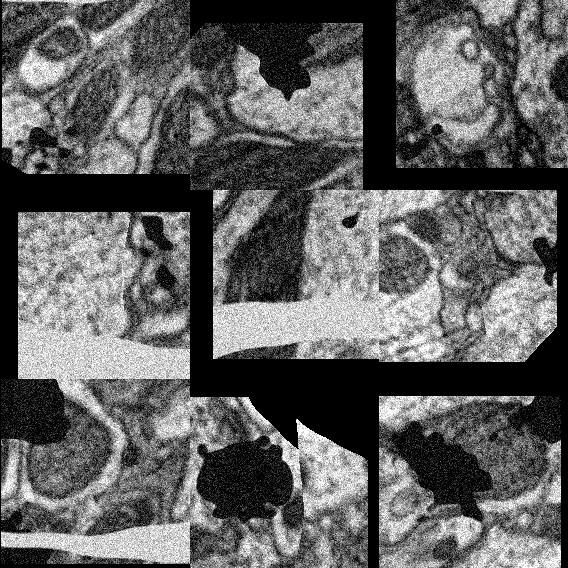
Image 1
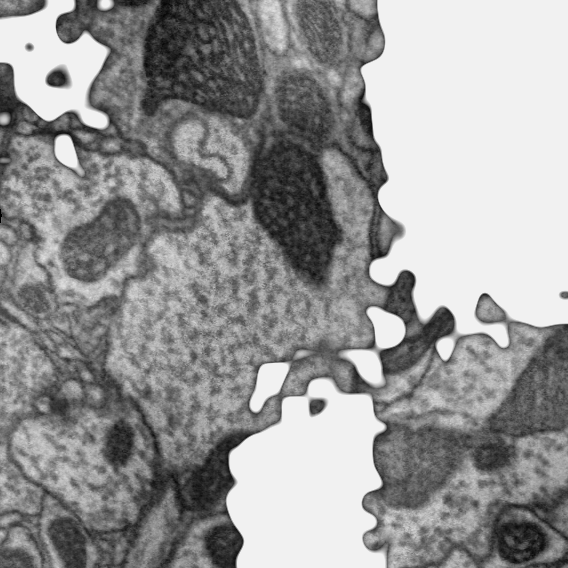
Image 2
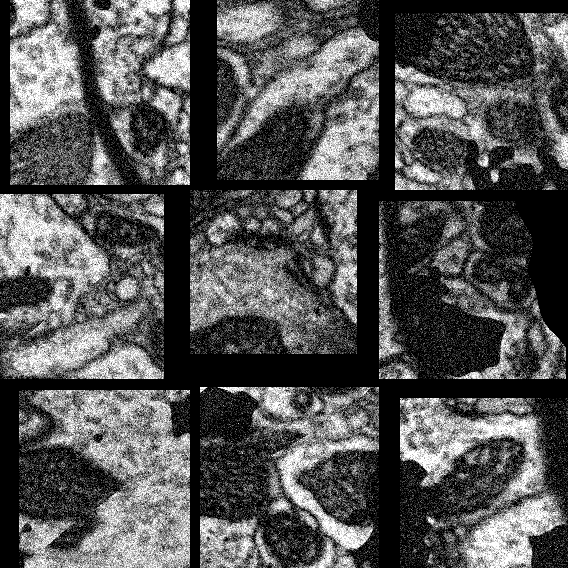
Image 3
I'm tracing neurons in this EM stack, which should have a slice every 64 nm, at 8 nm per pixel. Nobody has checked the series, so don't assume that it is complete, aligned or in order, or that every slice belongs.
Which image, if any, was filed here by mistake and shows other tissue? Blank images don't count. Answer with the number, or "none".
none

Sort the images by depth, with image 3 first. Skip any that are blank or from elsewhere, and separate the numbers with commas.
3, 2, 1

